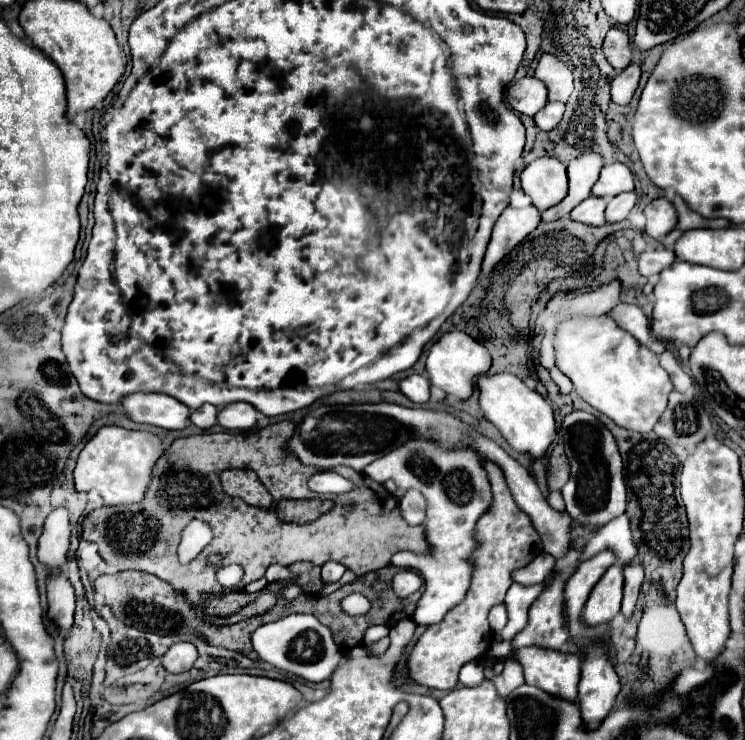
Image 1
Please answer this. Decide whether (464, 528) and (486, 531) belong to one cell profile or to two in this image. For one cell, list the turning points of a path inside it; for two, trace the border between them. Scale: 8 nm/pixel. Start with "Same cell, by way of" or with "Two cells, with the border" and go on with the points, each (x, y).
Two cells, with the border (473, 570), (473, 563), (470, 560), (477, 546), (479, 546), (475, 530), (480, 517), (487, 514), (488, 509), (492, 506), (492, 492)

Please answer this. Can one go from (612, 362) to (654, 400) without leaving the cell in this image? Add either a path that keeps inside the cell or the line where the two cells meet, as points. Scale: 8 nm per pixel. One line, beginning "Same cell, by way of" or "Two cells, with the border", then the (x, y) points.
Same cell, by way of (631, 385)

